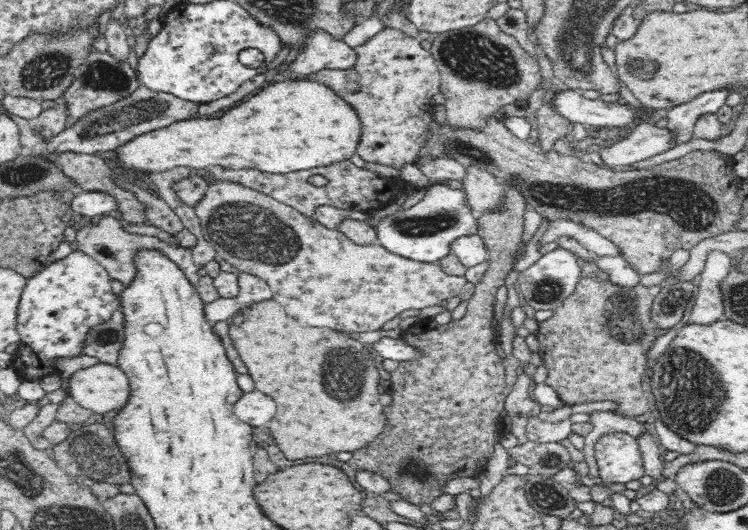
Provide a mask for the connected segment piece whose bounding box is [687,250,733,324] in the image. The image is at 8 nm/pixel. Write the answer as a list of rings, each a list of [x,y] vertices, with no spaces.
[[[719,250],[708,252],[704,269],[695,281],[698,294],[687,324],[712,324],[724,318],[725,308],[719,284],[731,269],[732,257]]]

